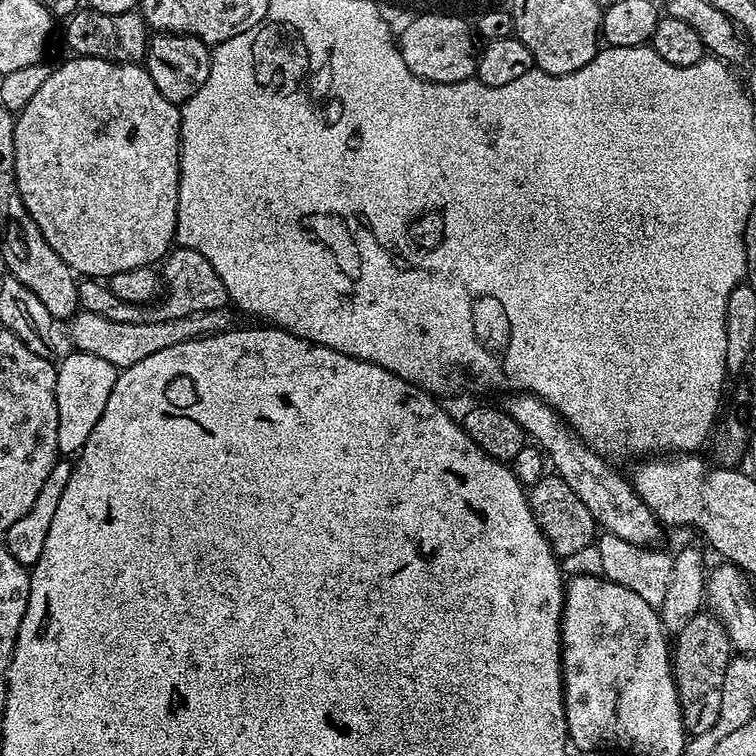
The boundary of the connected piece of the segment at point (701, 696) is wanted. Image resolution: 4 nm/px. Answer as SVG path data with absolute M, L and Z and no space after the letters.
M699 611L682 626L680 632L675 633L670 659L685 733L701 736L714 726L714 722L718 722L718 709L722 707L722 682L726 682L726 666L733 655L734 649L722 622L707 611Z

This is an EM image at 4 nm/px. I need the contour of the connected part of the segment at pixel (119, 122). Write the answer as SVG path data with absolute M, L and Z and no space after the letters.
M73 55L72 60L53 67L49 71L46 82L38 86L38 94L26 102L14 120L14 170L18 194L22 194L22 202L26 210L30 210L30 218L38 222L38 230L42 230L42 238L50 242L54 254L72 268L80 278L107 278L118 274L118 270L134 270L156 266L167 257L176 238L176 219L178 218L178 194L180 193L180 108L166 98L162 98L162 90L154 86L154 78L150 78L147 67L140 64L115 64L102 58Z

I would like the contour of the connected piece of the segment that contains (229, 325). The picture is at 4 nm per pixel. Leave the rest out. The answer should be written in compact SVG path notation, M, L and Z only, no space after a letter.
M225 306L209 312L192 312L189 316L173 316L163 318L164 320L141 318L134 322L114 322L110 318L102 318L102 314L80 310L67 321L66 335L75 351L95 354L97 358L110 362L117 370L123 370L134 366L134 362L142 362L142 358L150 354L158 354L158 350L166 350L166 346L178 346L178 342L231 332L234 327L231 311L233 312L231 307Z

